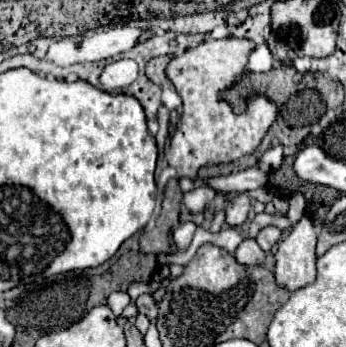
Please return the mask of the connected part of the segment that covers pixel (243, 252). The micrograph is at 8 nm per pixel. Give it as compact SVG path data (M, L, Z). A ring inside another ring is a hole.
M245 238L245 240L237 246L237 250L235 250L235 258L237 258L241 264L257 266L257 264L263 264L263 262L265 262L265 252L263 252L261 246L257 244L257 240Z

